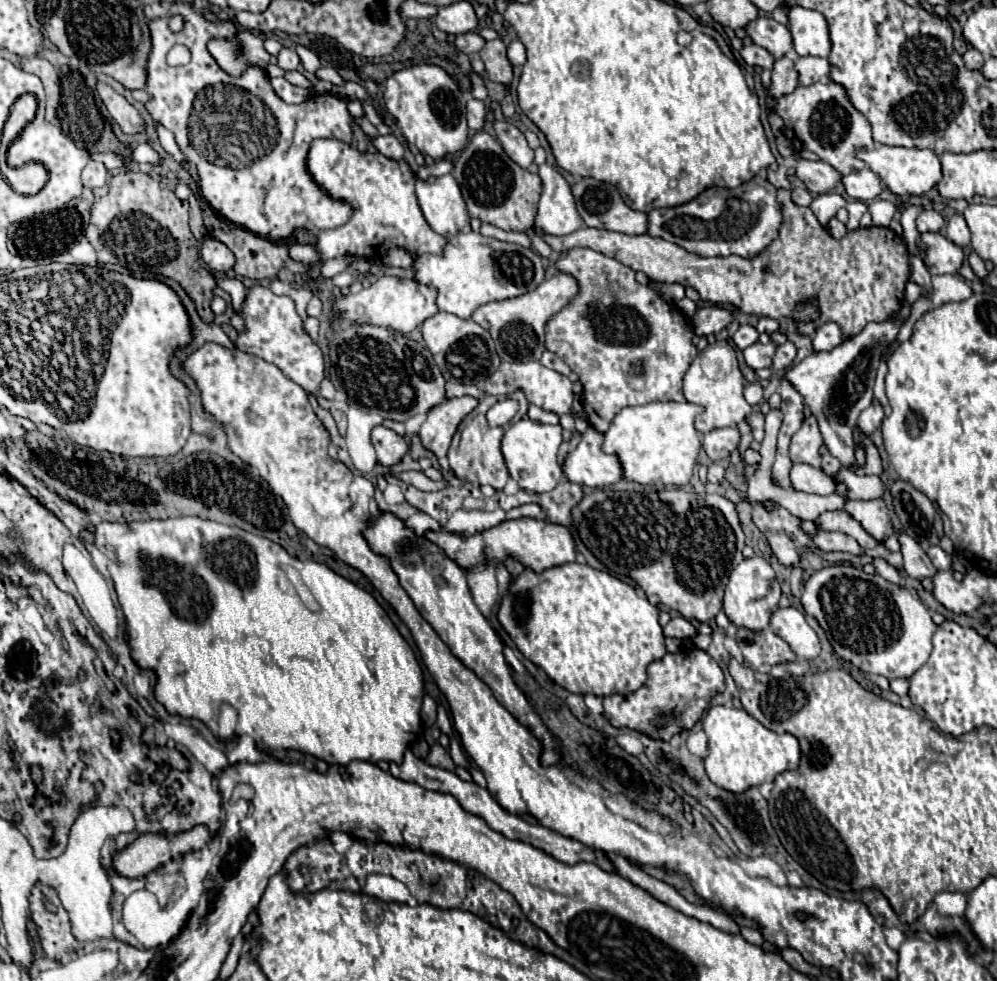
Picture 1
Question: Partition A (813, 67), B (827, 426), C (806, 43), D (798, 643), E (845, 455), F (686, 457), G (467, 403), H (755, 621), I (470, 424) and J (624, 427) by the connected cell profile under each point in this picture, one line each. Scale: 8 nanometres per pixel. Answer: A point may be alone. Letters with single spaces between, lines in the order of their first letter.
A
B E
C
D
F J
G
H
I

